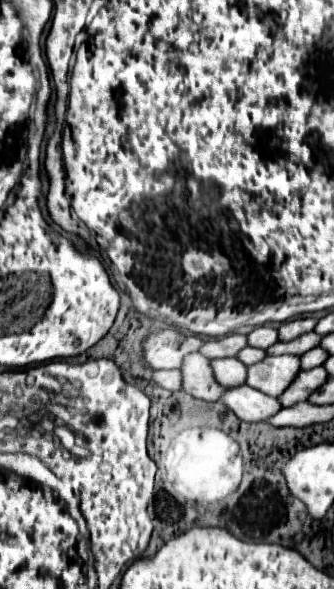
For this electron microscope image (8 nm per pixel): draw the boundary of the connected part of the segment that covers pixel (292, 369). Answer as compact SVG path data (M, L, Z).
M266 356L264 360L248 366L246 384L268 396L278 396L288 388L298 372L298 356Z

